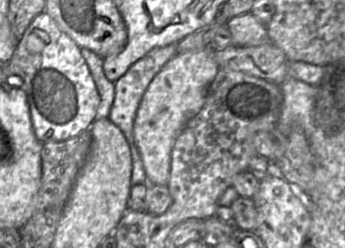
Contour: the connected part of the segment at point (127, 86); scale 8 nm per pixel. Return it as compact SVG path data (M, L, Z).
M171 43L163 47L154 48L142 58L140 58L137 62L135 62L122 77L120 77L116 82L114 82L115 97L108 119L122 131L130 147L132 159L132 185L144 184L147 180L143 162L138 148L136 146L133 134L134 120L138 107L140 105L145 91L147 90L154 77L165 66L165 64L176 55L177 43Z

